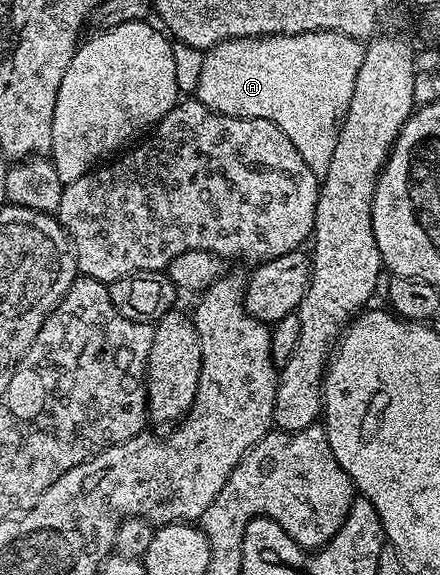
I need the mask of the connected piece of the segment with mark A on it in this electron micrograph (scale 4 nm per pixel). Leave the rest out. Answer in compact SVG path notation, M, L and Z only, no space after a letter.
M279 33L276 37L220 41L203 56L196 97L226 117L255 117L276 123L320 179L332 163L338 127L348 111L365 54L366 45L344 33Z

